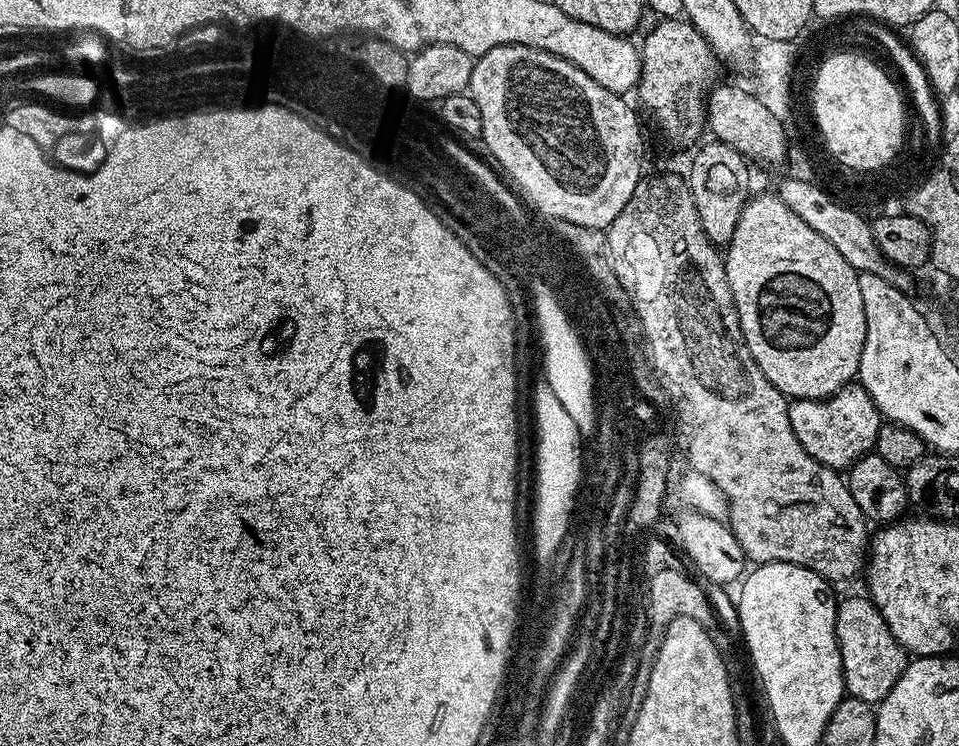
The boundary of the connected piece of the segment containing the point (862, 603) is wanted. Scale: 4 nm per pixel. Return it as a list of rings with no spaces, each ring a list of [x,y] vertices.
[[[867,595],[848,596],[836,606],[836,645],[842,658],[844,690],[847,695],[876,706],[894,690],[894,682],[902,678],[910,656],[890,634],[886,618]]]

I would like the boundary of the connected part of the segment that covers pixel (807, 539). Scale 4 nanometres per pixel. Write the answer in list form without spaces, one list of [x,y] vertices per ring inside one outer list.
[[[661,175],[641,178],[638,186],[634,186],[634,194],[630,194],[630,202],[622,206],[622,214],[614,218],[606,235],[613,270],[631,297],[639,331],[644,331],[642,340],[651,371],[660,375],[660,384],[669,397],[685,400],[692,407],[700,423],[700,429],[688,444],[688,464],[714,482],[725,496],[727,523],[753,565],[790,562],[814,570],[829,582],[852,580],[866,568],[869,521],[858,510],[847,479],[837,469],[806,454],[790,426],[789,397],[781,394],[770,378],[758,370],[758,362],[754,362],[742,334],[723,255],[702,230],[687,179]]]

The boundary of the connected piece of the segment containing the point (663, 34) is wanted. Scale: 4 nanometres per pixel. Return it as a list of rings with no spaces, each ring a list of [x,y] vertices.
[[[661,19],[640,48],[639,107],[652,115],[660,132],[672,144],[688,146],[706,124],[708,93],[717,83],[722,64],[706,38],[687,19]]]

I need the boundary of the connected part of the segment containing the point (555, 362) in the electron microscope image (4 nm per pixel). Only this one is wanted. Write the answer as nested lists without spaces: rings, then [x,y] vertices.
[[[534,284],[534,290],[528,296],[532,301],[544,350],[544,379],[552,386],[556,397],[569,415],[574,416],[580,426],[590,426],[590,416],[592,416],[590,414],[590,376],[588,376],[588,366],[586,366],[584,354],[578,346],[578,340],[572,334],[568,322],[564,320],[560,308],[556,306],[556,302],[546,286]]]

